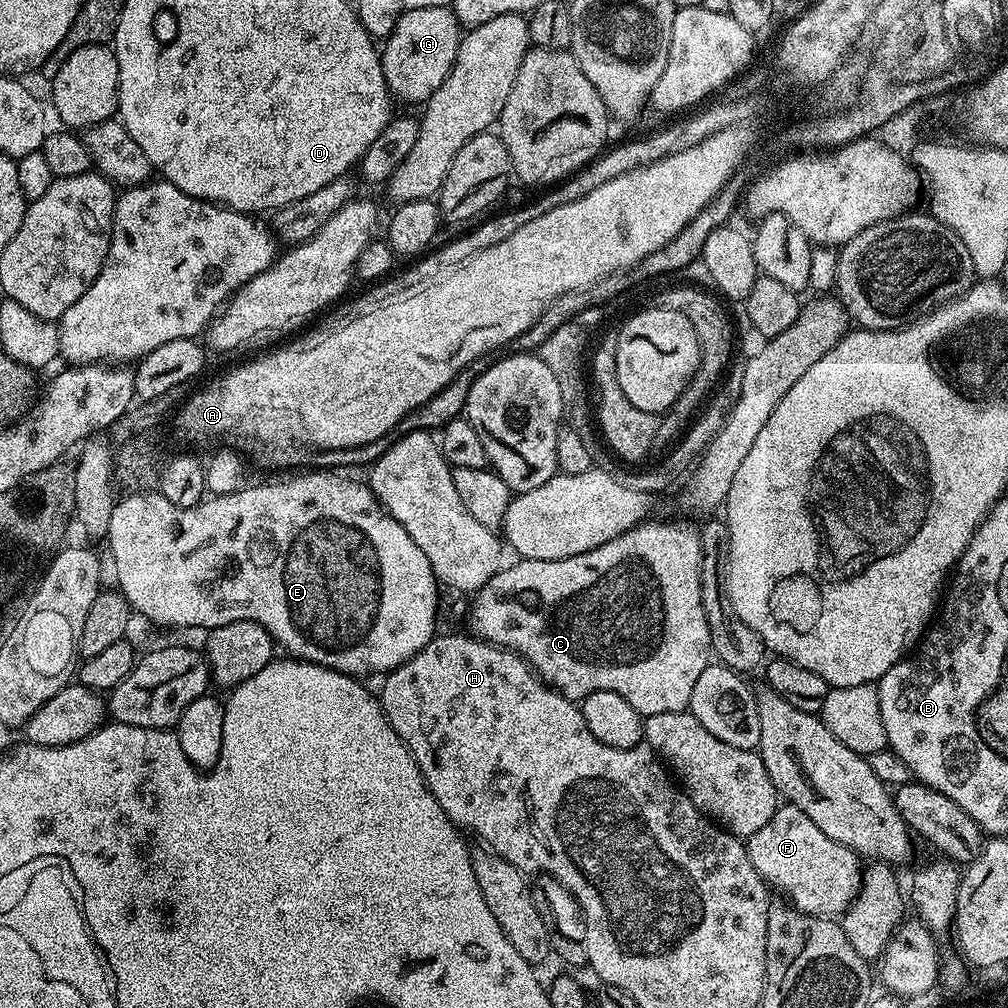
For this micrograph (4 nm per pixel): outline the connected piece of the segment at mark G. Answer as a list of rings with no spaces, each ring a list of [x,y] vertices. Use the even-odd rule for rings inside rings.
[[[451,7],[404,8],[392,33],[383,41],[380,65],[389,93],[397,101],[423,105],[446,82],[462,39],[462,25]]]

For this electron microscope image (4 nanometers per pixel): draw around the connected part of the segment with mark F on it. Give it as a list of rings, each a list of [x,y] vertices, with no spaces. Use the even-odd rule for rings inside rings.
[[[787,802],[776,809],[774,818],[753,836],[747,837],[748,857],[764,883],[785,892],[793,908],[811,916],[839,917],[856,900],[862,883],[862,860],[852,849],[826,838],[798,806]]]

